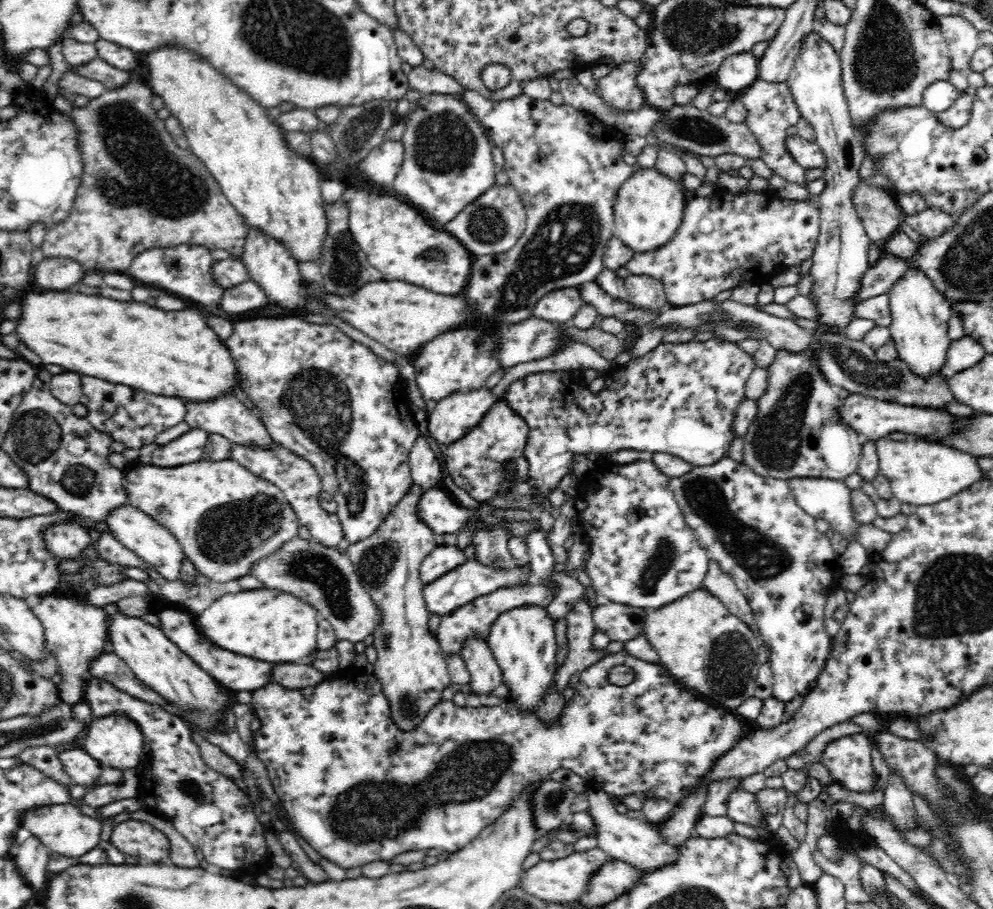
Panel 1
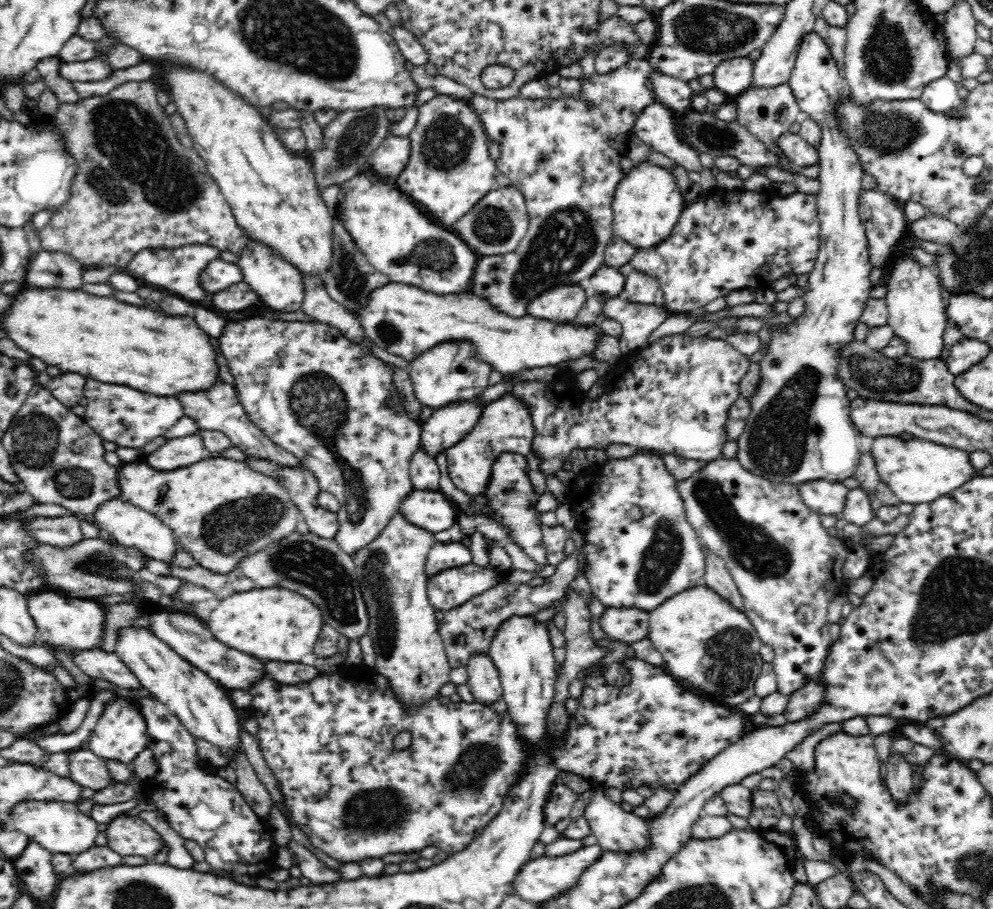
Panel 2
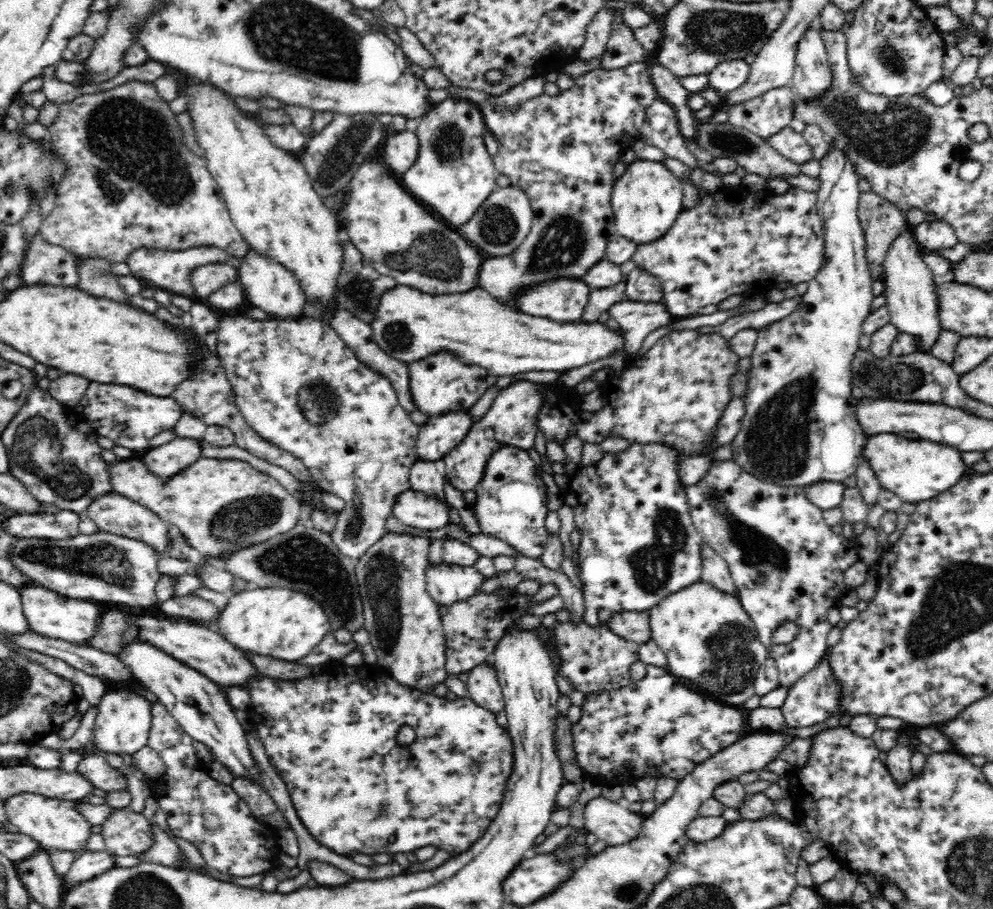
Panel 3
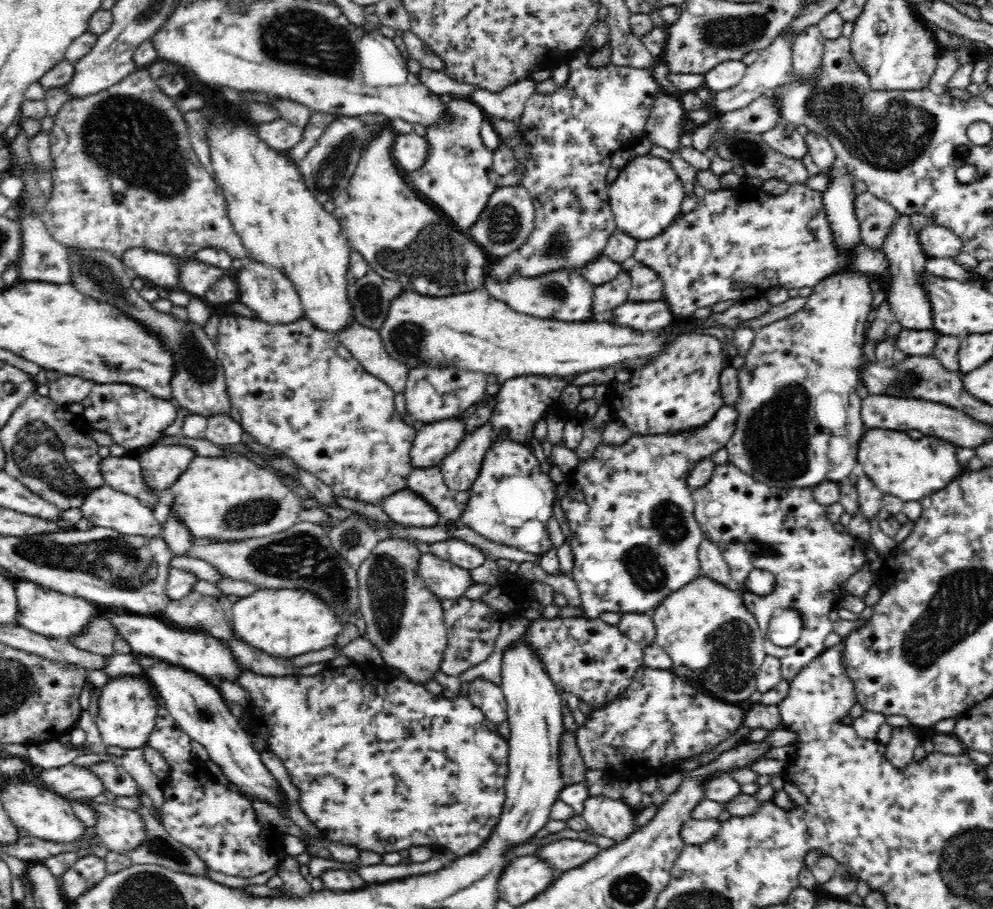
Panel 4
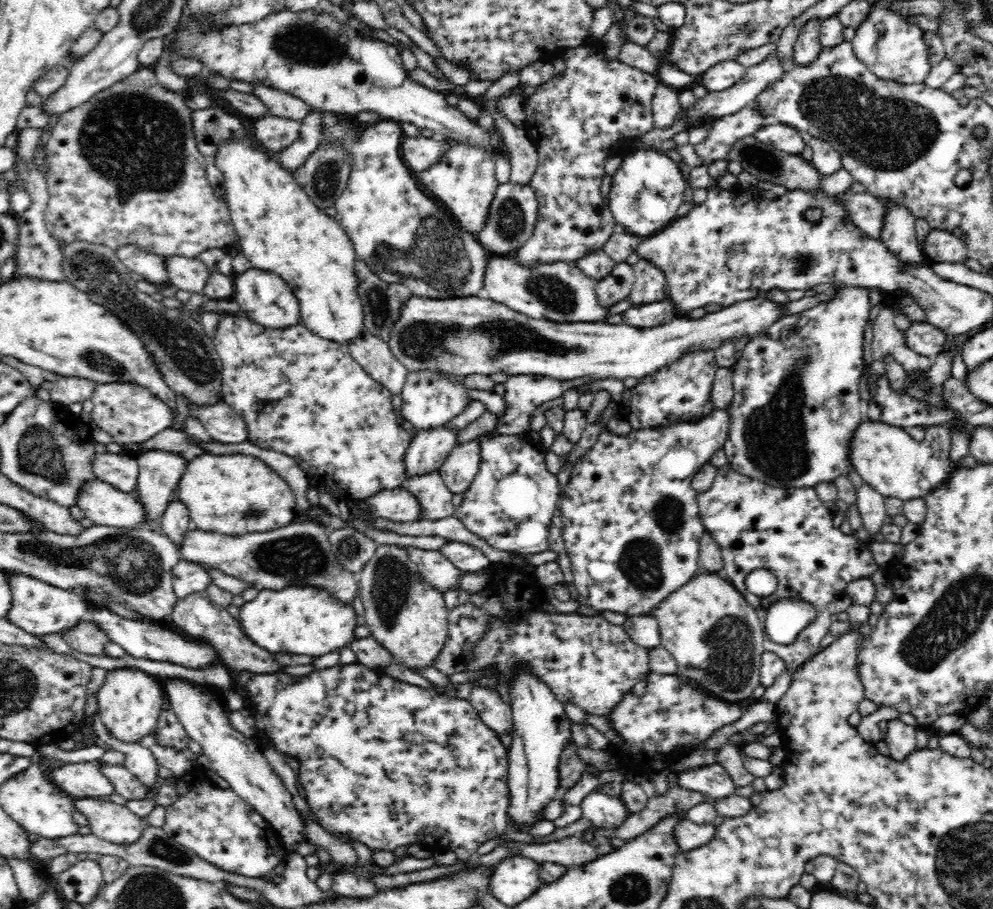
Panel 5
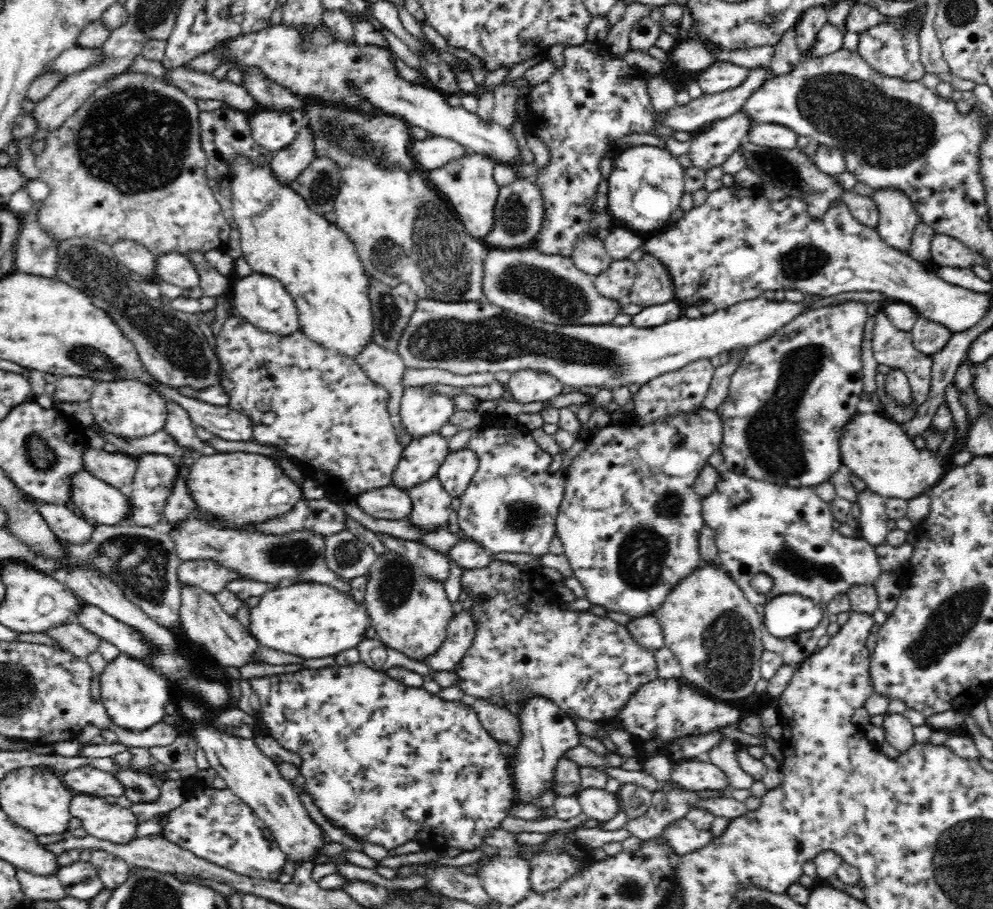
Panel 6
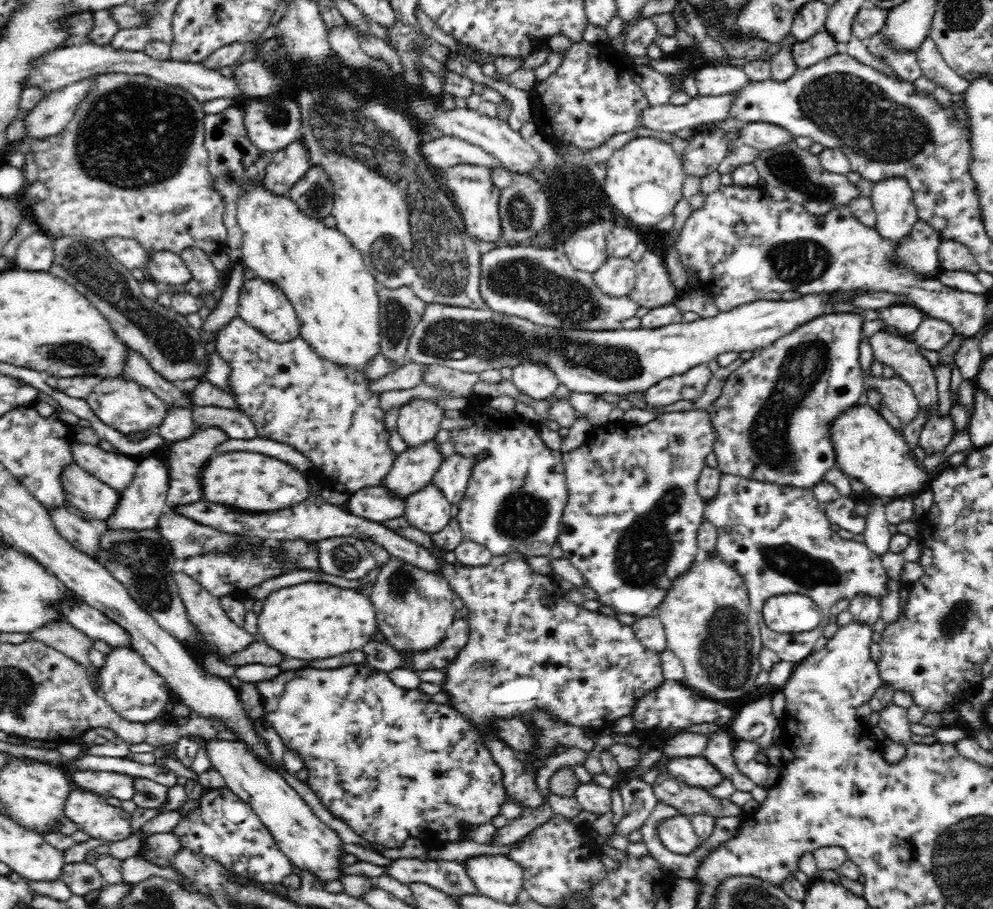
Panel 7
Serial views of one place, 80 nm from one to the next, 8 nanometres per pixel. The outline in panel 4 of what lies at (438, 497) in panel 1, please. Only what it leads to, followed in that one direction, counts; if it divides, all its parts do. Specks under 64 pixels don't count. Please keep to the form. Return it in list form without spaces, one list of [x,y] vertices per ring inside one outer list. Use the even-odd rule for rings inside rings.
[[[408,488],[392,492],[390,496],[382,498],[378,505],[390,520],[400,525],[431,527],[440,520],[436,509]]]

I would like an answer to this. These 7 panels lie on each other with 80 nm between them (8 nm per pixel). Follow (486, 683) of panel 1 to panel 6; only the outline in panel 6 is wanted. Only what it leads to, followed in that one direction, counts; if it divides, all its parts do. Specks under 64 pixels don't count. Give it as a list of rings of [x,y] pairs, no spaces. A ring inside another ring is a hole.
[[[465,697],[463,701],[475,709],[480,725],[490,734],[490,737],[499,741],[501,745],[518,746],[521,737],[524,736],[522,723],[514,714],[510,714],[506,707],[468,697]]]

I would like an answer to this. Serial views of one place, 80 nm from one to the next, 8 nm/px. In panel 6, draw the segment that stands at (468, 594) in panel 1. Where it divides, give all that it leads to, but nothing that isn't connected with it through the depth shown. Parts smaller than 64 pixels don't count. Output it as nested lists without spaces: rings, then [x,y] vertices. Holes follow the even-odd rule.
[[[374,532],[385,546],[401,558],[418,565],[433,582],[444,582],[450,574],[449,556],[431,549],[422,542],[396,538],[384,532]]]

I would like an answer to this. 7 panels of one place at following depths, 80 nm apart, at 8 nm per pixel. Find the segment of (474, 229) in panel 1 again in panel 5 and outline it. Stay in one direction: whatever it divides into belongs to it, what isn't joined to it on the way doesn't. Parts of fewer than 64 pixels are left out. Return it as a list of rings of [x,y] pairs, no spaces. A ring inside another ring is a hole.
[[[499,184],[490,208],[488,224],[476,236],[490,254],[506,255],[517,252],[534,234],[538,224],[540,202],[530,184]]]

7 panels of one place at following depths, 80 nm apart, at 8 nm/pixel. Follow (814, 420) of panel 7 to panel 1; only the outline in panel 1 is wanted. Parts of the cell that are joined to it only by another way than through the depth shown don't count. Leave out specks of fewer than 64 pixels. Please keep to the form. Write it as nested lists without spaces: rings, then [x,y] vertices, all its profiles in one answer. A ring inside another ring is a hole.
[[[811,32],[804,37],[794,66],[790,71],[787,85],[790,87],[798,110],[802,118],[806,119],[815,130],[815,142],[818,143],[820,151],[824,153],[824,191],[820,196],[819,208],[819,238],[813,254],[812,266],[809,274],[812,277],[812,288],[808,296],[816,306],[819,323],[818,328],[810,331],[818,333],[836,333],[846,336],[844,329],[856,319],[858,302],[855,296],[859,293],[864,273],[868,268],[869,247],[871,241],[867,232],[856,213],[856,206],[852,203],[852,195],[856,188],[862,183],[860,167],[865,159],[862,143],[852,128],[852,119],[848,108],[848,101],[844,94],[842,67],[839,54],[828,41],[824,40],[818,33]],[[808,346],[802,352],[790,352],[776,348],[774,361],[766,368],[768,388],[756,398],[758,412],[746,430],[743,440],[742,462],[756,474],[773,479],[815,479],[841,480],[854,474],[858,468],[862,447],[868,442],[848,423],[841,420],[840,409],[843,399],[821,373],[817,366],[817,352]]]

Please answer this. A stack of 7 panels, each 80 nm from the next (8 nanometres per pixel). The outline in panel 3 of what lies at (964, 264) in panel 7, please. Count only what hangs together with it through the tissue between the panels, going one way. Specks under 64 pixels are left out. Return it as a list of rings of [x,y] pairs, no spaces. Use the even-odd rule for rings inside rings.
[[[929,217],[923,224],[912,227],[920,248],[928,253],[936,253],[955,247],[959,241],[954,229],[945,222]]]

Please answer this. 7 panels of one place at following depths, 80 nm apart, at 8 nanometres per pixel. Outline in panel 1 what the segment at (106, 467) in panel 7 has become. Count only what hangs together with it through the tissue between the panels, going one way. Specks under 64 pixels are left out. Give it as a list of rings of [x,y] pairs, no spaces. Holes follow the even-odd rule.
[[[233,459],[218,462],[202,460],[196,464],[184,464],[182,468],[156,468],[152,464],[136,462],[124,469],[124,488],[127,502],[163,524],[177,538],[180,548],[186,558],[191,559],[197,572],[208,577],[213,585],[234,583],[235,579],[250,572],[252,562],[272,554],[298,534],[298,515],[280,488]]]

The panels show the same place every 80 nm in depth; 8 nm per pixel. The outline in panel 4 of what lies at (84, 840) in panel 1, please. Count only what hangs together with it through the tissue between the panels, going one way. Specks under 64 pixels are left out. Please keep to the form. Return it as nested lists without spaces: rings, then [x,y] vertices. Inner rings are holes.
[[[18,777],[6,781],[1,788],[1,800],[10,820],[19,830],[26,830],[29,836],[52,842],[70,842],[84,838],[84,823],[74,814],[73,800],[66,799],[46,787],[39,780]]]

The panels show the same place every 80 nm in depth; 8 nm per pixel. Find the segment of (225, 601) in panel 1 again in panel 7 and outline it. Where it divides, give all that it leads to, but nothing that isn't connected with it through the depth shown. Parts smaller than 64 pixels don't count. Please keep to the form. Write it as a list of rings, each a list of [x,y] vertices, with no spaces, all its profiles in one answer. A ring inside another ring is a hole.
[[[313,581],[288,586],[271,593],[265,599],[264,607],[258,615],[260,640],[272,648],[278,648],[277,652],[286,654],[286,657],[306,662],[338,656],[344,652],[363,651],[368,643],[374,641],[375,634],[379,631],[377,626],[376,609],[369,596],[360,590]]]

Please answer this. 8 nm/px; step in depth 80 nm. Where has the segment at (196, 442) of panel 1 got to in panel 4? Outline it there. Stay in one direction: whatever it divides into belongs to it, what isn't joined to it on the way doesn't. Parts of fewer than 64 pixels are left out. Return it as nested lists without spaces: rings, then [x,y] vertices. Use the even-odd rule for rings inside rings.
[[[156,445],[138,452],[136,460],[140,463],[146,489],[150,487],[155,493],[169,489],[188,470],[195,456],[190,448],[182,445]]]

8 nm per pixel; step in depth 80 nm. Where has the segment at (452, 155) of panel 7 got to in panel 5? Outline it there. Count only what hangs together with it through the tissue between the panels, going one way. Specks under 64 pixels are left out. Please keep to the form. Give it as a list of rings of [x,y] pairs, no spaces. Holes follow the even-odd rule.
[[[404,136],[401,151],[408,168],[418,174],[438,164],[450,147],[451,142],[444,138]]]

